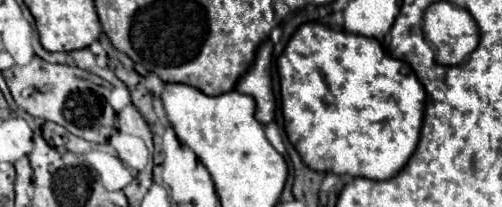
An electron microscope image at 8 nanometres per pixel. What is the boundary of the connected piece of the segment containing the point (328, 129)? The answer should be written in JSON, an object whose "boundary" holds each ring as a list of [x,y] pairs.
{"boundary":[[[317,22],[303,24],[291,36],[289,44],[277,60],[281,106],[287,138],[307,168],[319,174],[349,174],[369,180],[389,180],[401,172],[417,148],[425,108],[423,84],[415,74],[399,74],[401,68],[403,62],[387,56],[381,44],[373,38],[331,30]]]}

